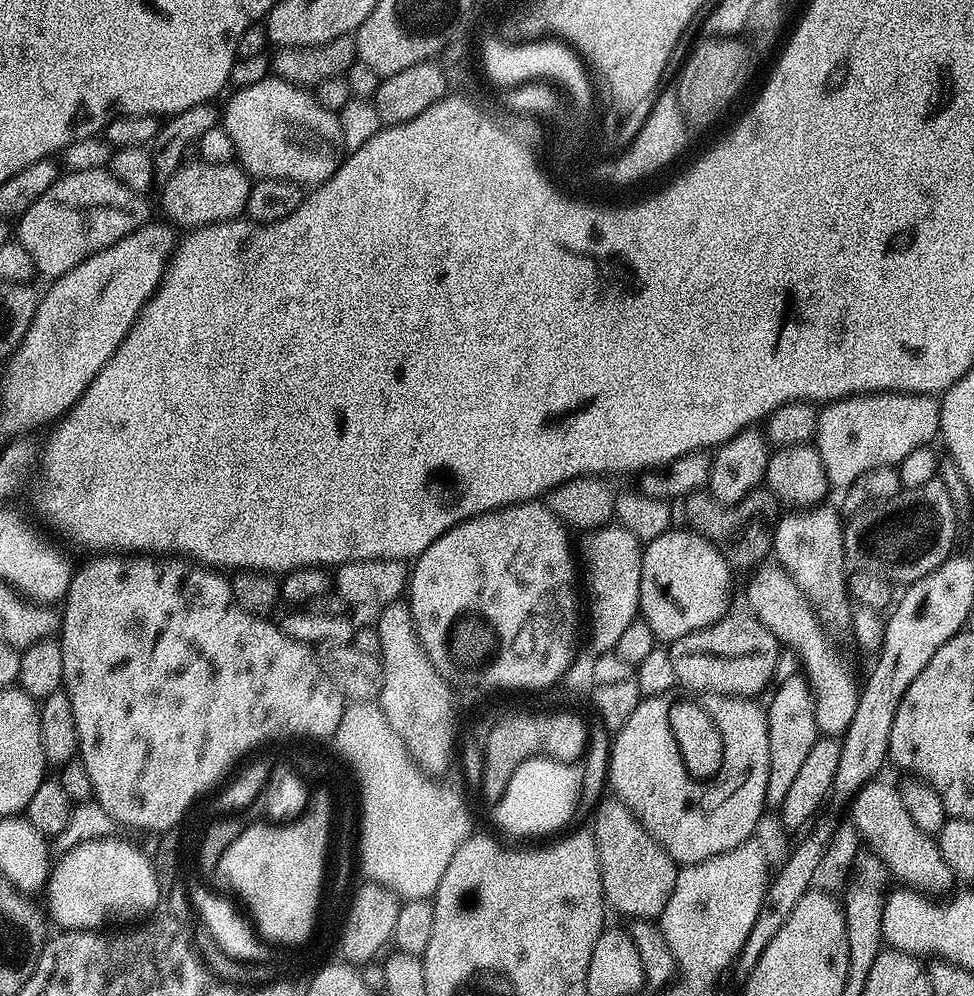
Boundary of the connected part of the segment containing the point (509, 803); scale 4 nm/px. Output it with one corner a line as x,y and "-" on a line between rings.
536,757
518,766
500,801
495,803
496,820
499,826
516,836
540,836
550,834
573,821
578,806
583,780
583,765
578,762
562,763
560,760

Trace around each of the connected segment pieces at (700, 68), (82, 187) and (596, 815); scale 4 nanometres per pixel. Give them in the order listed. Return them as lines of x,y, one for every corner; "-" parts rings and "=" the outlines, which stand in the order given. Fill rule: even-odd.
709,35
700,38
693,45
684,67
679,69
680,78
674,86
684,117
693,127
716,121
741,96
758,66
751,45
739,37
=
107,168
68,172
19,216
14,236
34,258
37,273
55,278
149,223
148,204
144,200
147,199
141,193
126,190
=
604,798
596,806
595,811
590,817
590,831
592,836
596,839
596,849
598,850
598,862
600,863
600,881
604,887
604,899
607,907
612,908
616,912
621,912
624,918
631,918
634,920
656,920
662,914
662,910
666,906
666,902
670,902
670,894
674,890
674,882
676,881
676,873
678,865
676,861
670,858
670,854
652,837
651,834
642,826
642,822
638,822
638,818
631,810
626,807
620,800
615,798

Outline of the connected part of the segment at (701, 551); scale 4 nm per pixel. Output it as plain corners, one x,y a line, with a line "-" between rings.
691,530
664,532
660,537
645,543
642,548
639,615
648,623
650,630
654,630
657,641
680,640
686,634
716,624
729,615
728,603
732,600
732,576
734,576
733,569
728,567
722,554
705,536
700,536

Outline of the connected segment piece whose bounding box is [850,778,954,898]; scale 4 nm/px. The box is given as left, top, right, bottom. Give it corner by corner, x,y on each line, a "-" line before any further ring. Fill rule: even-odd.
884,778
871,780
852,797
850,807
852,824
860,831
861,838
868,843
865,844
867,851
876,853
876,857
888,868
889,877
897,885
911,888
914,892
923,892
933,898
943,897
953,891
954,877
950,874
950,866
942,862
942,854
935,839
922,834
922,830
914,826
895,783
887,784

